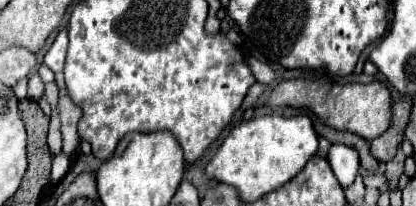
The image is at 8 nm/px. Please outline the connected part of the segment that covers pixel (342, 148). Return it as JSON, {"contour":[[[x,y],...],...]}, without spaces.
{"contour":[[[331,145],[327,159],[341,187],[349,187],[359,171],[359,155],[355,153],[355,149],[347,145]]]}

